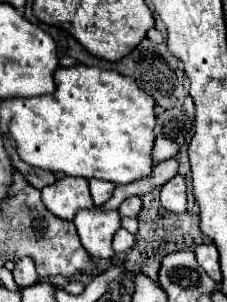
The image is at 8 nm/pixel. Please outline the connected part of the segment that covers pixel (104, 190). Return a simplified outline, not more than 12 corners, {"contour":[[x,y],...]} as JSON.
{"contour":[[88,179],[96,207],[104,205],[114,191],[114,183]]}

